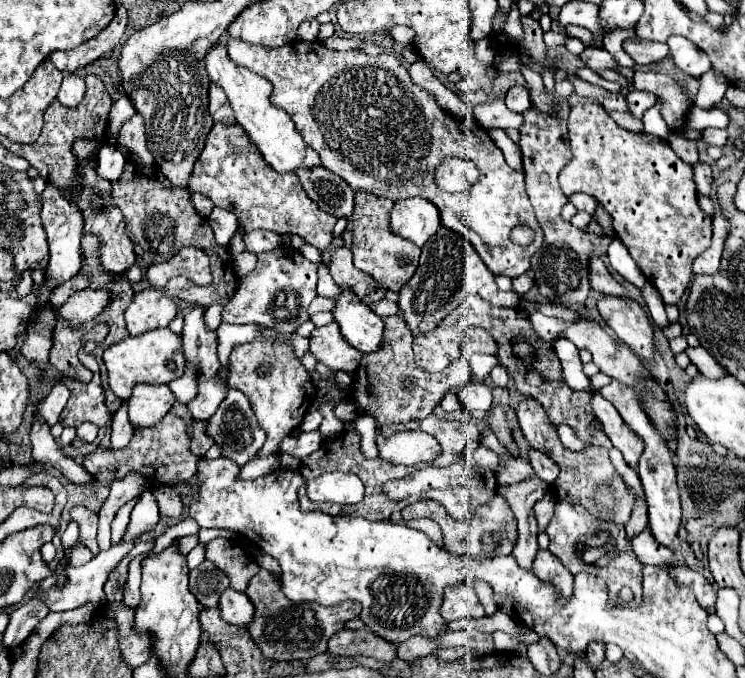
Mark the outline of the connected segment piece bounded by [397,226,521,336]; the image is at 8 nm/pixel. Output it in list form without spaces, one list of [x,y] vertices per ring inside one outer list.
[[[443,226],[423,246],[419,268],[415,276],[405,284],[405,288],[401,288],[399,294],[401,296],[397,304],[413,336],[437,328],[439,322],[467,298],[467,294],[477,294],[493,306],[507,306],[507,308],[517,306],[521,300],[519,294],[515,292],[501,292],[495,286],[495,276],[471,248],[471,244],[461,234],[447,230]]]

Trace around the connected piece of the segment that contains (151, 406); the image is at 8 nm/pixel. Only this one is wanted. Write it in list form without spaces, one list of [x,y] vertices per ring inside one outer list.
[[[137,384],[129,402],[129,420],[135,428],[157,424],[175,404],[175,396],[167,384]]]

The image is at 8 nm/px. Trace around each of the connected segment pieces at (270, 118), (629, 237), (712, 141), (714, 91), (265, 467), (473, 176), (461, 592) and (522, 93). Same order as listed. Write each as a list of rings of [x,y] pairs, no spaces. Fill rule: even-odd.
[[[215,44],[205,54],[205,70],[207,70],[209,78],[225,90],[237,122],[245,128],[245,132],[249,134],[249,138],[259,148],[259,152],[263,154],[263,158],[267,160],[267,164],[271,168],[275,168],[279,174],[285,174],[285,172],[295,172],[297,168],[321,166],[321,158],[317,156],[317,152],[313,152],[305,144],[305,140],[297,132],[291,116],[285,110],[275,108],[271,104],[269,96],[273,92],[273,86],[269,84],[269,80],[265,80],[263,76],[257,76],[255,72],[251,72],[245,66],[233,64],[233,60],[229,60],[227,48],[223,44]]]
[[[583,102],[571,108],[569,114],[569,140],[573,158],[561,170],[559,184],[561,190],[571,196],[575,192],[583,192],[593,196],[613,218],[615,236],[627,246],[631,258],[637,262],[647,280],[657,288],[665,304],[677,304],[685,294],[687,284],[691,280],[691,264],[693,260],[705,252],[711,244],[711,216],[701,212],[695,196],[693,182],[693,166],[685,164],[667,144],[667,140],[651,136],[651,134],[635,134],[623,130],[613,122],[613,118],[601,108],[597,102]]]
[[[709,128],[703,132],[703,140],[709,146],[725,146],[727,144],[727,130],[719,130],[719,128]]]
[[[709,70],[699,78],[699,82],[701,82],[701,86],[695,96],[695,106],[705,108],[705,110],[715,108],[725,96],[725,90],[729,86],[727,78],[715,70]]]
[[[267,456],[267,458],[253,458],[249,460],[249,464],[241,466],[241,480],[249,480],[249,478],[259,478],[259,476],[265,476],[273,470],[279,468],[279,462],[281,458],[279,456]]]
[[[447,158],[435,172],[437,184],[447,192],[463,192],[477,182],[479,172],[473,162],[461,158]]]
[[[457,584],[457,586],[445,588],[441,616],[447,622],[453,622],[459,618],[481,618],[485,616],[485,612],[475,590],[467,584]]]
[[[513,86],[513,88],[507,92],[507,96],[505,96],[505,104],[507,104],[509,110],[523,114],[525,110],[531,108],[529,90],[527,90],[525,86]]]

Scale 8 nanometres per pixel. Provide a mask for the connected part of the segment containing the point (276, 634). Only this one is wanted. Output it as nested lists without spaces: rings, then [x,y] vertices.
[[[259,570],[249,588],[245,590],[249,600],[255,606],[255,614],[251,624],[247,626],[251,638],[259,644],[263,654],[273,660],[309,660],[317,654],[327,652],[329,638],[343,630],[347,620],[359,616],[361,606],[355,602],[345,602],[339,606],[319,606],[319,604],[293,604],[279,588],[279,582],[267,572]]]

